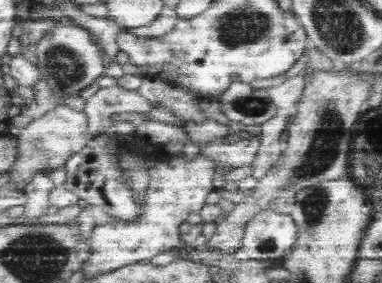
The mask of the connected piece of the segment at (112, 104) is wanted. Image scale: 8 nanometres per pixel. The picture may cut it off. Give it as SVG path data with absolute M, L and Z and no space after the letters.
M122 87L99 88L88 101L84 113L93 136L110 129L110 116L127 112L149 113L153 106L148 105L137 90L127 91Z

